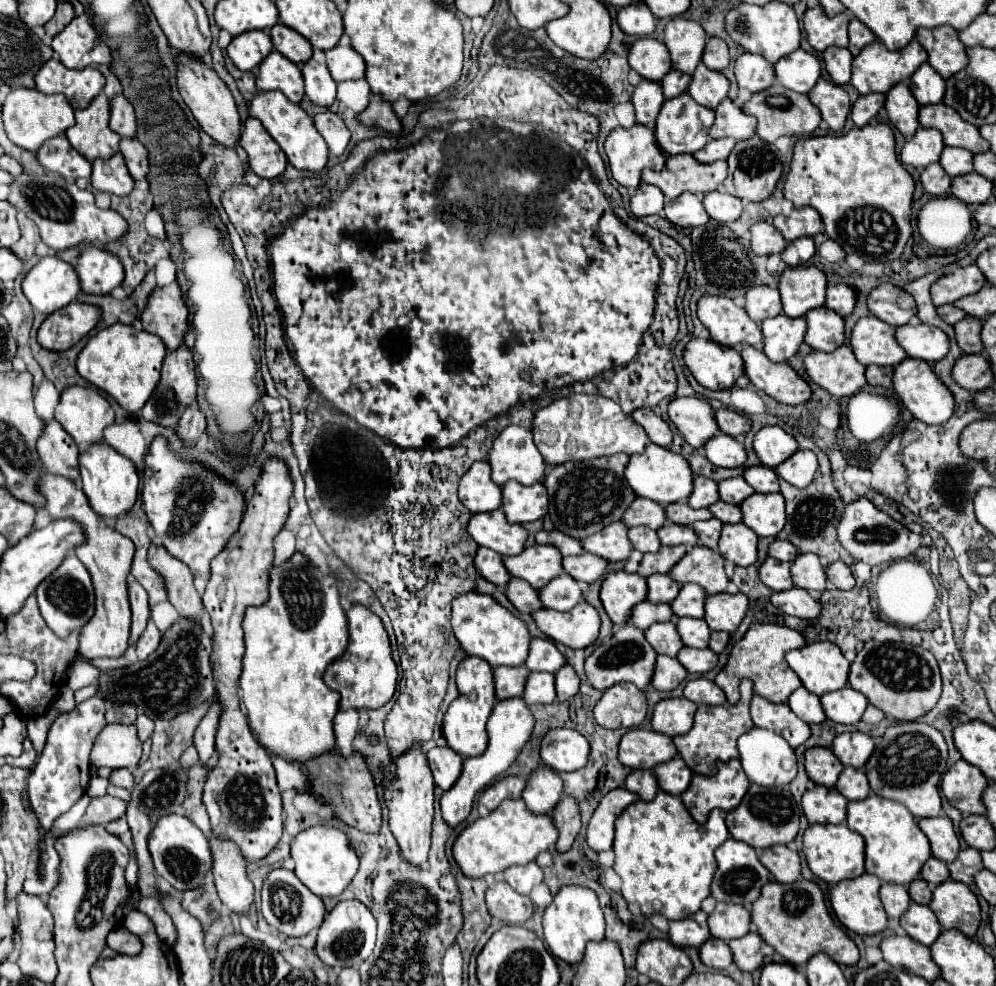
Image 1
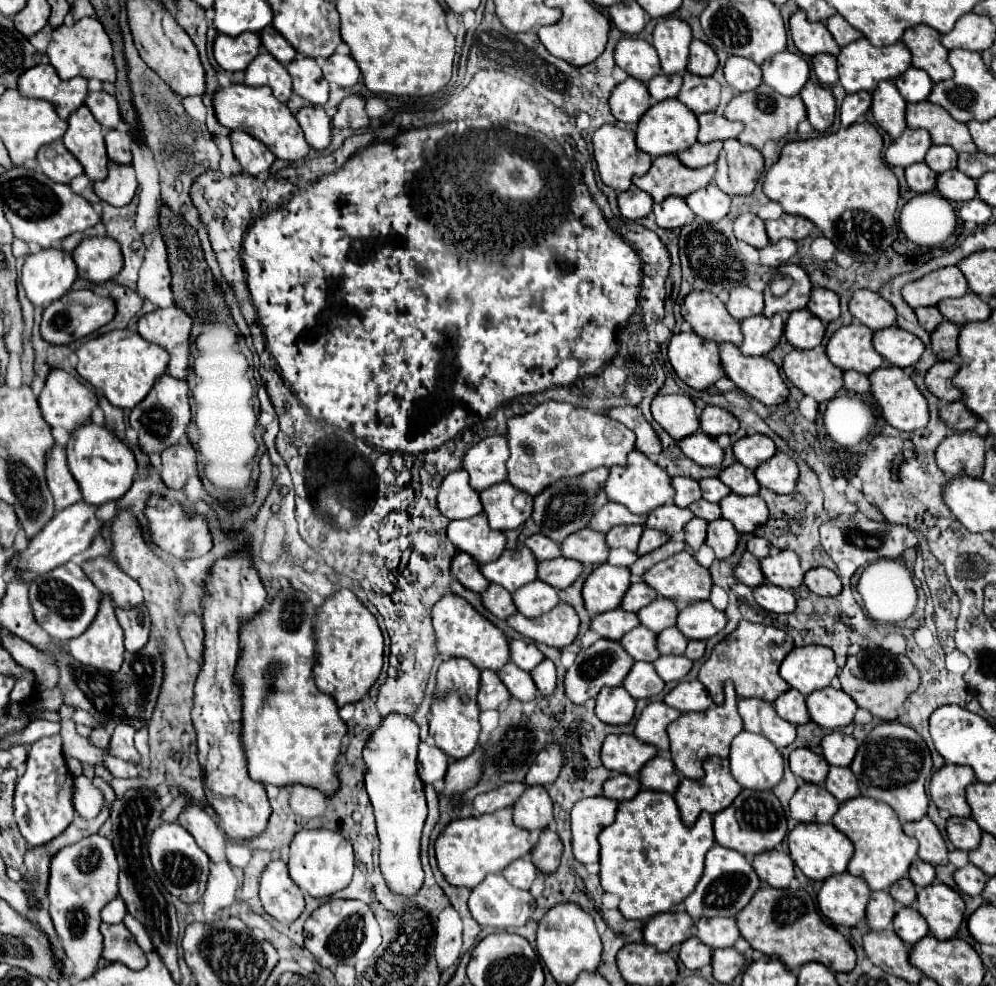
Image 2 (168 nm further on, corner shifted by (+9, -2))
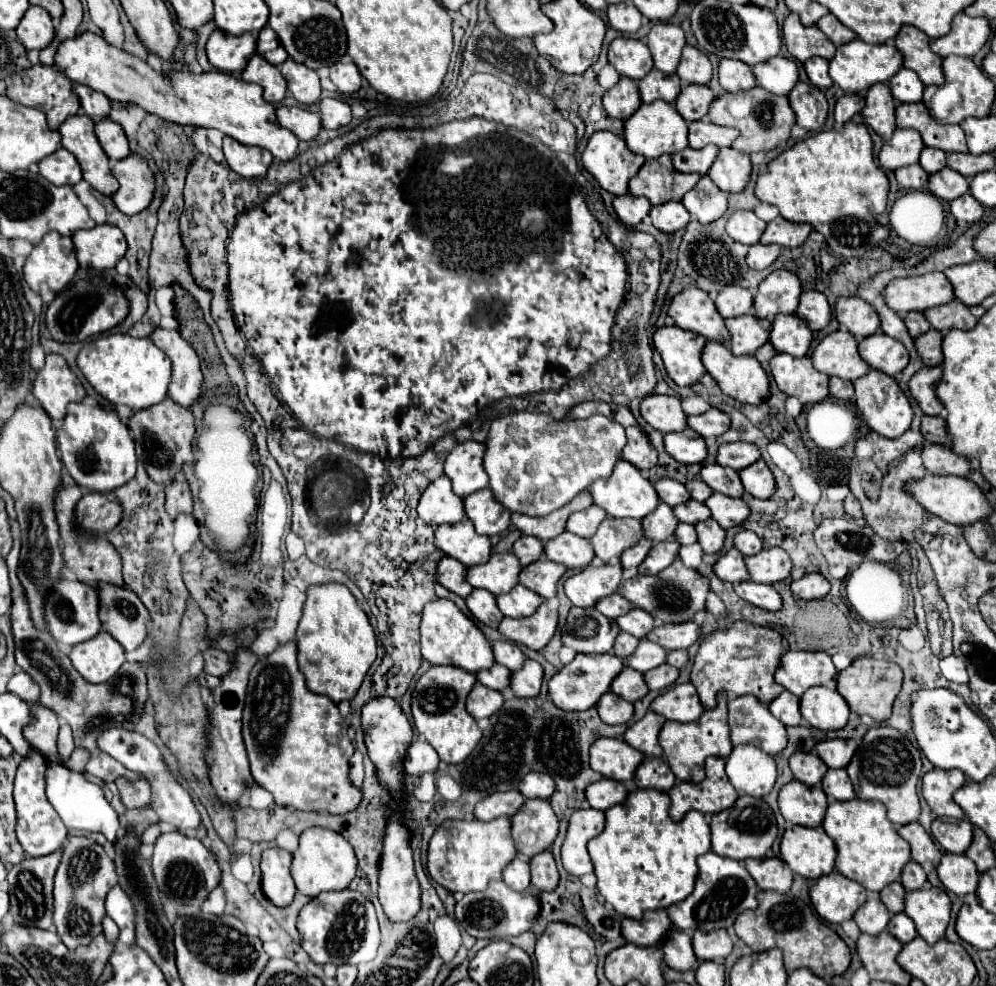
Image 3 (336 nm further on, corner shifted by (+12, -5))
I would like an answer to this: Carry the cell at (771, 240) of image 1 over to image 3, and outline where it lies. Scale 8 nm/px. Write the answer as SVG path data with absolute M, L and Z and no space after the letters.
M746 210L734 212L726 222L726 232L730 234L730 238L746 246L758 244L764 228L766 228L766 222L760 220L754 212L746 212Z

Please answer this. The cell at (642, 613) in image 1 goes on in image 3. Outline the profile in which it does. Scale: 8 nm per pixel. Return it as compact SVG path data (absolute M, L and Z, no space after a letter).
M572 606L566 624L560 628L562 644L578 654L606 654L612 650L618 624L602 616L596 608Z

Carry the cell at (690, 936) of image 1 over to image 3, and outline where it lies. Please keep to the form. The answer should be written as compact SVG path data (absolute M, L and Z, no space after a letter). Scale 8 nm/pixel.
M658 910L646 912L642 920L632 918L622 920L622 936L636 946L658 946L668 928L670 928L668 914Z

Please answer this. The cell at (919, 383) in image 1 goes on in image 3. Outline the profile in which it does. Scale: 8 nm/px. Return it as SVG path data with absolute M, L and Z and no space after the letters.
M870 370L866 376L854 380L854 390L856 390L856 410L872 432L878 432L886 438L898 438L910 428L914 416L912 406L894 378L878 370Z

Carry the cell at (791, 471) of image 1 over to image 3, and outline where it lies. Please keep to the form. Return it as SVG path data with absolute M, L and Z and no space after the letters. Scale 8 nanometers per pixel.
M758 460L758 462L742 468L740 480L742 480L744 490L748 494L752 494L754 498L770 498L776 490L776 480L764 460Z

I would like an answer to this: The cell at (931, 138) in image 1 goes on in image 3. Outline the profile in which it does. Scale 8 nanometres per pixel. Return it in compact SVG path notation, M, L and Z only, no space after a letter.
M898 128L888 142L884 142L878 162L882 168L896 170L908 164L916 164L920 158L920 150L924 148L924 142L920 134L912 128Z

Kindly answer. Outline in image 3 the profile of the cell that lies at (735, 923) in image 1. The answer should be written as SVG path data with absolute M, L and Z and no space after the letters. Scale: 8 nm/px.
M696 930L692 936L692 946L698 960L724 960L732 952L732 940L726 930Z

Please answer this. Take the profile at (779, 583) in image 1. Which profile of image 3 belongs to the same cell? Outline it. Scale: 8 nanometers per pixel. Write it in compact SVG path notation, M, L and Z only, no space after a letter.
M730 548L726 554L722 554L716 560L714 574L724 582L732 582L732 584L746 582L748 580L748 570L744 566L744 556L736 548Z

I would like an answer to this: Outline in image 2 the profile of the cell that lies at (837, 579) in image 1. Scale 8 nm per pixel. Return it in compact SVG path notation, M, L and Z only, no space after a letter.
M815 567L815 569L809 569L805 573L805 585L817 593L817 595L827 595L827 597L833 597L837 593L841 593L841 579L827 567Z

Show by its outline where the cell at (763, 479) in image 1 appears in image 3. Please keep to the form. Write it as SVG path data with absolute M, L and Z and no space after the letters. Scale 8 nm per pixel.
M712 464L712 466L702 466L702 470L698 472L698 476L714 490L726 496L734 496L740 498L744 494L740 476L736 470L730 470L726 466L720 464Z

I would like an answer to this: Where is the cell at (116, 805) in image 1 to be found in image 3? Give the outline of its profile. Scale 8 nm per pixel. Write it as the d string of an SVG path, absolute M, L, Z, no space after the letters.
M56 850L50 856L42 858L28 858L20 864L12 866L8 872L8 884L10 884L10 914L14 918L14 924L18 926L36 926L42 930L48 930L52 926L52 882L56 868L60 864L60 850Z

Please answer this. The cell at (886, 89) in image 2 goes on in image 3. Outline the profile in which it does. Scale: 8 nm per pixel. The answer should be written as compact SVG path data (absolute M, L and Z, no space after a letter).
M888 84L870 86L870 90L866 94L866 112L862 110L862 116L864 116L864 122L882 140L890 140L890 136L896 130L894 110L896 110L896 102L894 102L894 98L890 94Z

